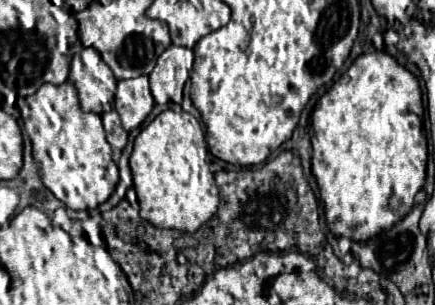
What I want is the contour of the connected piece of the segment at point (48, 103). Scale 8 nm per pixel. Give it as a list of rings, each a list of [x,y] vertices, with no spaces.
[[[63,82],[63,84],[59,84],[59,86],[55,86],[55,84],[43,84],[35,94],[26,97],[26,103],[29,108],[22,114],[23,126],[26,134],[31,138],[31,142],[33,142],[33,160],[35,160],[35,164],[37,164],[37,168],[39,168],[39,176],[41,176],[43,184],[45,184],[67,208],[71,208],[71,210],[93,210],[93,208],[97,208],[99,204],[103,204],[103,202],[113,194],[113,190],[115,190],[115,186],[117,186],[117,182],[119,182],[119,170],[117,170],[117,164],[115,164],[113,158],[111,158],[111,146],[109,146],[109,142],[105,140],[105,128],[103,128],[101,116],[99,116],[99,114],[85,114],[85,112],[79,108],[77,90],[75,90],[75,86],[73,86],[71,82]]]

